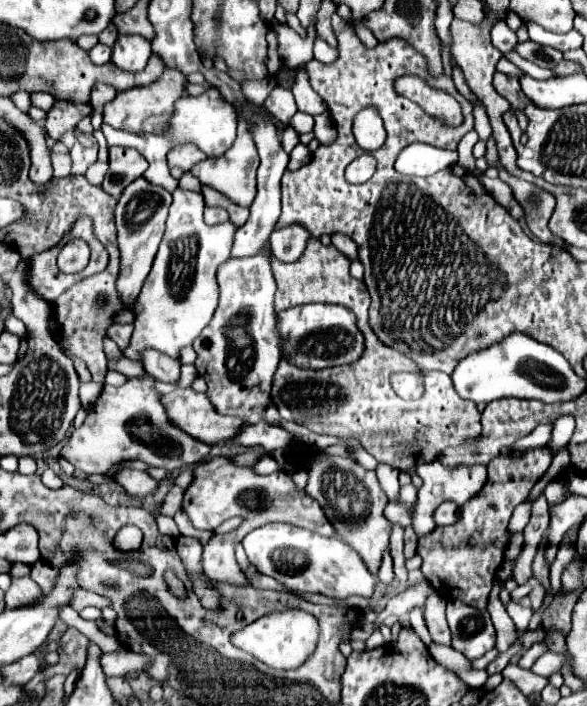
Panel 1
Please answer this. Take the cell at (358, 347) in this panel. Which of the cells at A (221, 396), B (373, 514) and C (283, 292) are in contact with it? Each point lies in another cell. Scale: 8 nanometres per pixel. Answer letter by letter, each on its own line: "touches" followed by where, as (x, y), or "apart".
A: touches (279, 334)
B: apart
C: touches (321, 302)

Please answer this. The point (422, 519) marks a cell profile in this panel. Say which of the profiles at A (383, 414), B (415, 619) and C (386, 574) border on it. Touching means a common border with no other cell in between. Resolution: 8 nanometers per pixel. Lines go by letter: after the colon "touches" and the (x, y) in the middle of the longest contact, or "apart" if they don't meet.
A: touches (426, 463)
B: apart
C: apart

